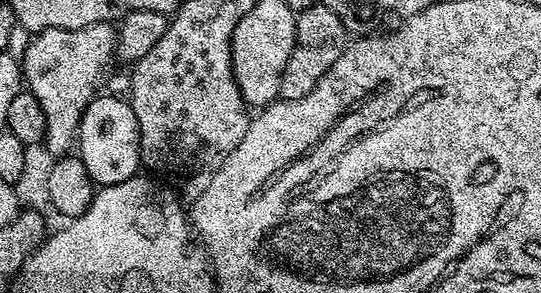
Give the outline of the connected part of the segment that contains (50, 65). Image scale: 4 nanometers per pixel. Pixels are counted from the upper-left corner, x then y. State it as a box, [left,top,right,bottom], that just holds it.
[21,23,116,156]

